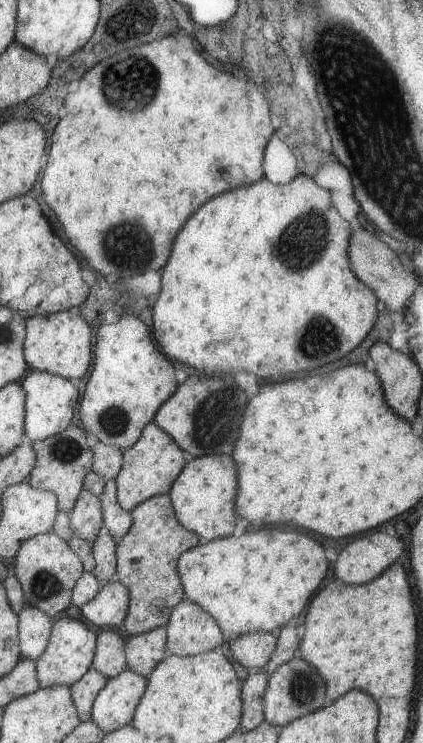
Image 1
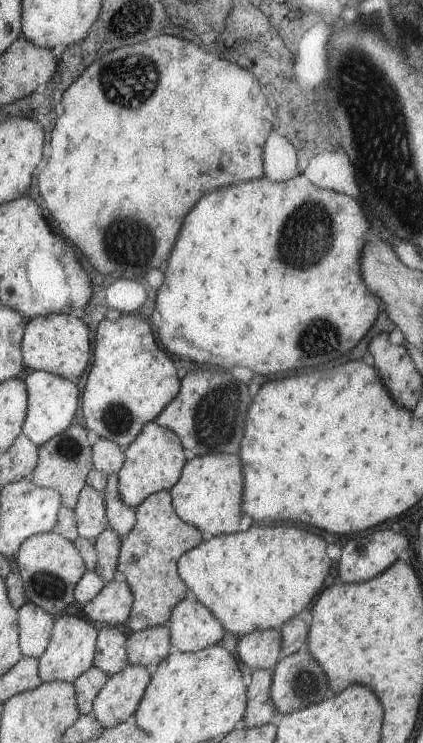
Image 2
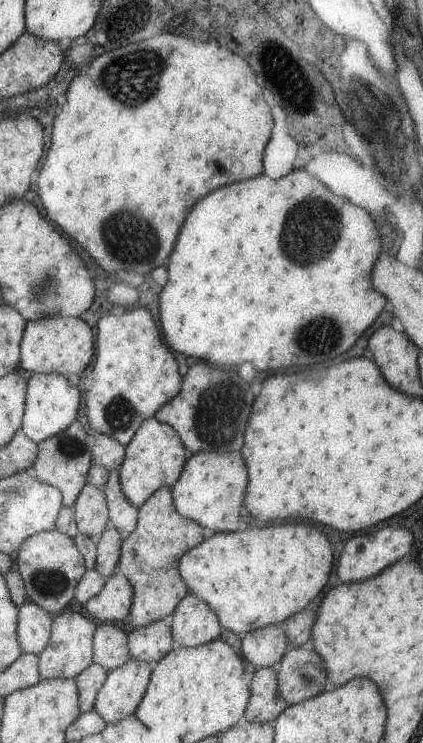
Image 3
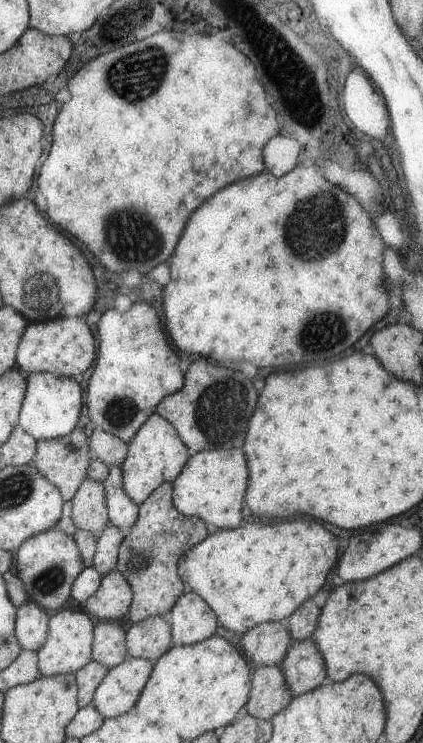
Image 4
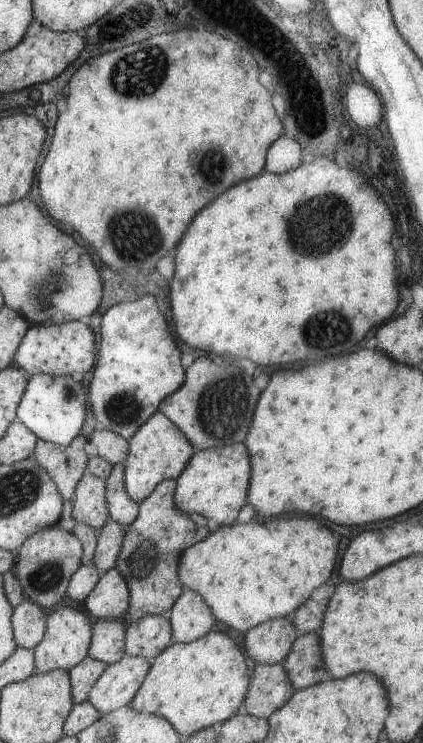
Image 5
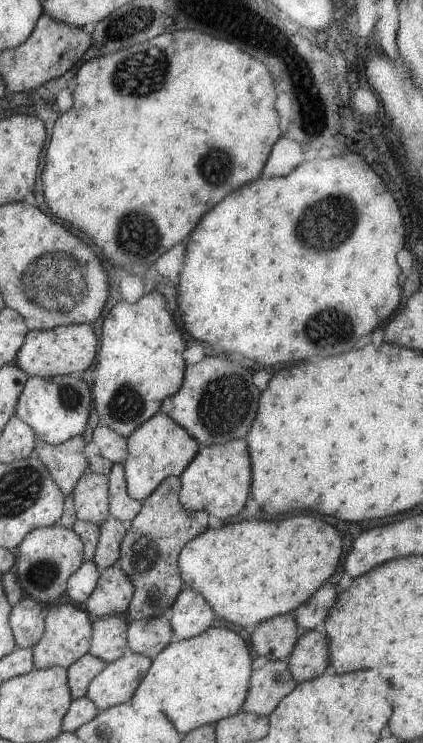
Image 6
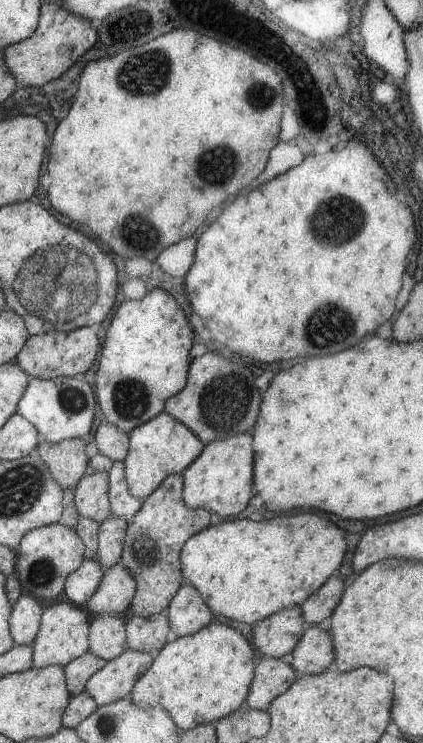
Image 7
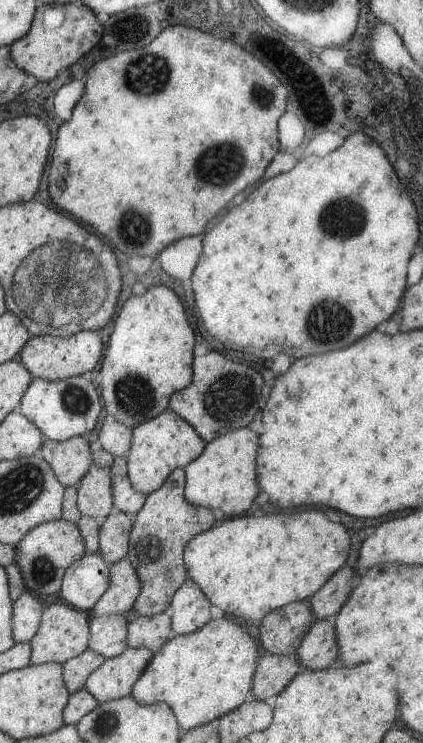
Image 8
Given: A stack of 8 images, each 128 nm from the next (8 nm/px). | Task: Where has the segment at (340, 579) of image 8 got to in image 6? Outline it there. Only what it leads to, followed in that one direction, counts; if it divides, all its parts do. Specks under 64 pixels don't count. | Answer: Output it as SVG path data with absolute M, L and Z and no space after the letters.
M325 581L303 604L300 604L292 612L300 631L322 627L329 608L333 606L337 590L337 586Z

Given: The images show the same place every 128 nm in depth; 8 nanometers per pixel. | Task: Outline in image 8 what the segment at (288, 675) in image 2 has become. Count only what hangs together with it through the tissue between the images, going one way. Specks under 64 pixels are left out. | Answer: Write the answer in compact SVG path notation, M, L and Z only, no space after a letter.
M326 619L316 620L303 635L297 661L305 669L329 669L338 656L336 632Z

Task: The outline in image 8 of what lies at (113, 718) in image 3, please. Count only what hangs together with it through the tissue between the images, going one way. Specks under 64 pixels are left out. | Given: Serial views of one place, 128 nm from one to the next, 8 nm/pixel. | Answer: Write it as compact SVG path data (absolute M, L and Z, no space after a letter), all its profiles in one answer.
M126 647L121 654L105 659L101 666L93 670L85 679L84 689L99 703L126 697L153 655L145 647L138 649Z

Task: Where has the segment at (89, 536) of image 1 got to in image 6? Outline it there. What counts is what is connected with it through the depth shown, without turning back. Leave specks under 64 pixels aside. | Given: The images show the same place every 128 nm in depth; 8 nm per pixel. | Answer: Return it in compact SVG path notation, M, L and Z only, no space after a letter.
M84 472L72 490L76 518L100 525L108 516L108 478Z

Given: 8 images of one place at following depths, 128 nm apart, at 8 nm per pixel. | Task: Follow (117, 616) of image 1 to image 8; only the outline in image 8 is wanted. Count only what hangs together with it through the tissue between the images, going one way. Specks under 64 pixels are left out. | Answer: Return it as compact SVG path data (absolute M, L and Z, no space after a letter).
M127 557L108 565L108 571L108 589L90 608L89 616L123 615L132 608L139 594L141 585Z

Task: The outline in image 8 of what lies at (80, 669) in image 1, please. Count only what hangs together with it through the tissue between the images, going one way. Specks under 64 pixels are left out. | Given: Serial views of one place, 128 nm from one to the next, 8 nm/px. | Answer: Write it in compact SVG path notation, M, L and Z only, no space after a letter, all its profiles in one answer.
M53 602L42 610L37 632L30 642L30 664L40 665L43 663L63 664L66 660L81 654L87 649L89 640L88 621L90 616L73 608L70 604Z

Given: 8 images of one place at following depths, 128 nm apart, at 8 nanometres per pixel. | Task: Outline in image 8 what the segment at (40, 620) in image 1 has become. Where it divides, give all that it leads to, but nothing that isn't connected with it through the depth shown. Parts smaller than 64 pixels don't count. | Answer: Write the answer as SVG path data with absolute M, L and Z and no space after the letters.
M24 590L12 601L12 637L16 643L31 642L43 609L39 597L31 591Z

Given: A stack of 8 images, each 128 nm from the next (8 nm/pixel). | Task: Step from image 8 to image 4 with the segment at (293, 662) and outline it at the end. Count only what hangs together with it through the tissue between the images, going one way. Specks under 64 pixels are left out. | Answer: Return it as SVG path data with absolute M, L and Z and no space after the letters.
M260 666L251 672L249 698L243 713L269 721L292 699L279 666Z

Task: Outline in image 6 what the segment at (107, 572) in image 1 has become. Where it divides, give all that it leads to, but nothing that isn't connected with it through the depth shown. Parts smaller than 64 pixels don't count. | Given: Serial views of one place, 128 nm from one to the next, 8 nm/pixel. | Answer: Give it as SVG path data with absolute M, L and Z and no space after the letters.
M107 518L98 525L98 541L92 561L100 569L117 565L120 542L127 526L117 519Z

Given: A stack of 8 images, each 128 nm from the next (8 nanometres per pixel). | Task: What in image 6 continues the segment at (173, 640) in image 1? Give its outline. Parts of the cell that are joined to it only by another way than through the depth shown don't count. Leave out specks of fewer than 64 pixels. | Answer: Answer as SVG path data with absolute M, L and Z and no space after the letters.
M183 587L170 606L169 618L172 633L179 640L190 639L201 634L211 622L214 612L202 597L202 594Z

